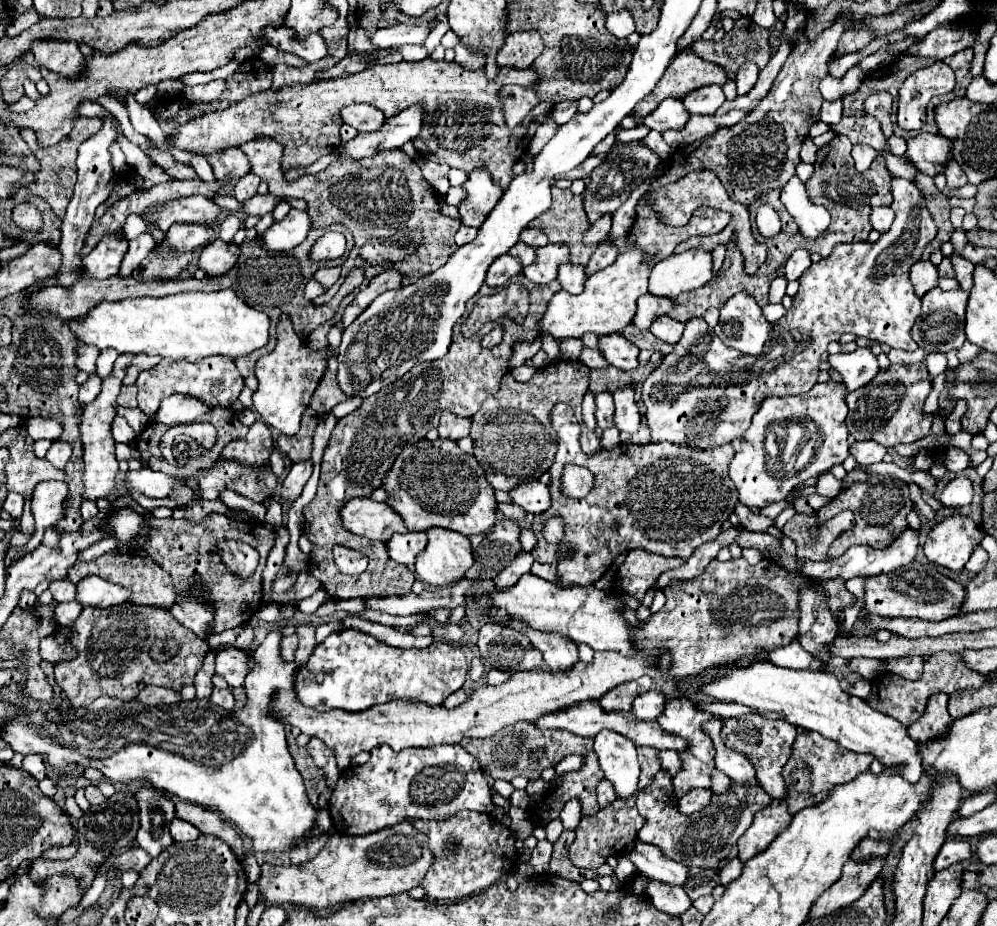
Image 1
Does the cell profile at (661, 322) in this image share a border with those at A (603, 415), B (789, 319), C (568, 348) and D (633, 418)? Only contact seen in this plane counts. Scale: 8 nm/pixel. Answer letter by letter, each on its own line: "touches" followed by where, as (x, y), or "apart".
A: apart
B: touches (681, 335)
C: apart
D: apart

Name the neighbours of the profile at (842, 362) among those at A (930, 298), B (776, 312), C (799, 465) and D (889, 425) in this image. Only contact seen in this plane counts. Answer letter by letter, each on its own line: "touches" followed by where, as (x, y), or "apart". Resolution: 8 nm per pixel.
A: apart
B: apart
C: touches (845, 386)
D: touches (866, 384)

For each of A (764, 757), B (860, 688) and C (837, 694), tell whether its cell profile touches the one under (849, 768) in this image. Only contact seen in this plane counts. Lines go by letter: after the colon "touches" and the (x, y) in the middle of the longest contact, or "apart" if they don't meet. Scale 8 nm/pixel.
A: touches (790, 752)
B: apart
C: touches (839, 744)

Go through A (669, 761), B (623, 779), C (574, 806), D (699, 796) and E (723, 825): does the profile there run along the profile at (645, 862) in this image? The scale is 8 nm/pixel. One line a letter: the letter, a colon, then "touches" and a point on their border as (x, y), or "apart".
A: apart
B: apart
C: apart
D: apart
E: touches (662, 851)

